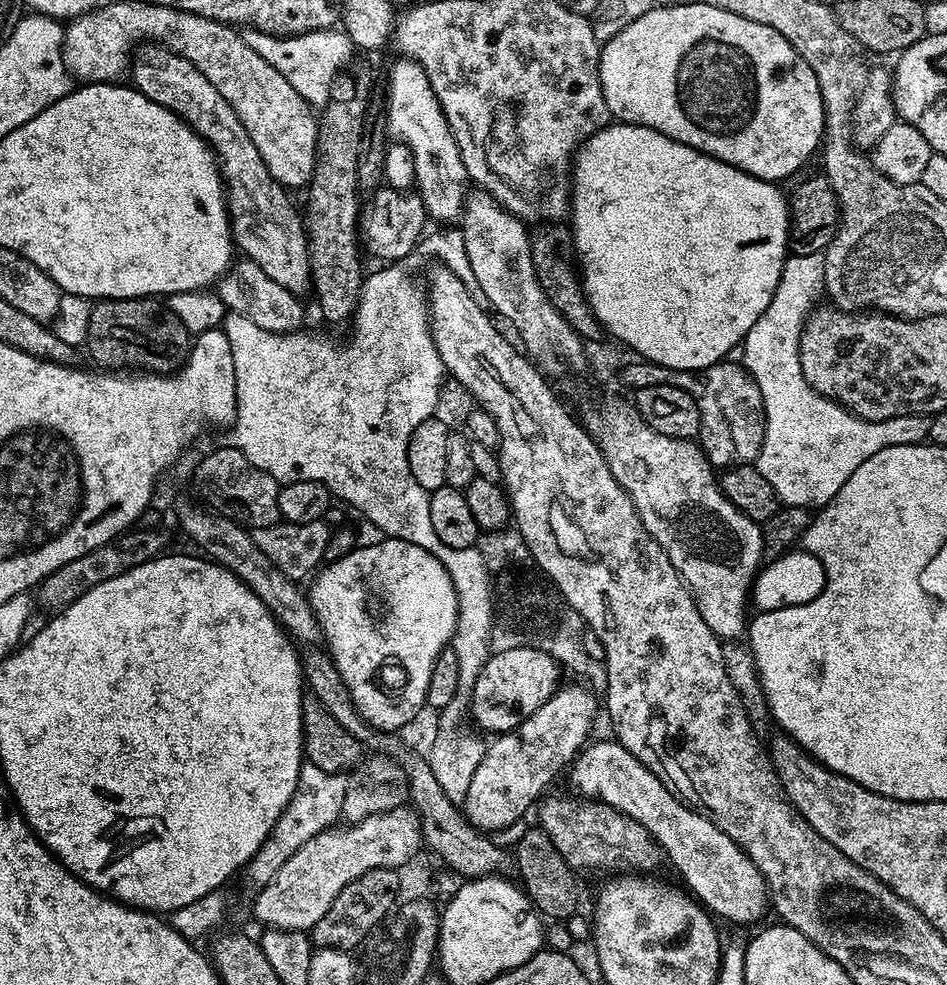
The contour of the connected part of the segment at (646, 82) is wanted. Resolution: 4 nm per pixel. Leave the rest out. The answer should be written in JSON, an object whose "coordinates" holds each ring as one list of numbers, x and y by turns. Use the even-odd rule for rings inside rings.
{"coordinates":[[702,2,651,8,642,18,630,22,626,30,603,41,600,81,608,111,617,121,650,126,666,138,674,138,674,142,682,142,759,180,784,182,780,180,794,175,815,152,817,155,826,131,826,109,818,78,798,50,778,30],[694,40,696,50,684,60,682,70,676,70,681,53]]}

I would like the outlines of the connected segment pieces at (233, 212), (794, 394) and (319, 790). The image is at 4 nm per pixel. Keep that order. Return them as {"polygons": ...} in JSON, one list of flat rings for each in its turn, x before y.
{"polygons":[[[144,42,135,49,130,60,131,83,146,98,176,112,216,153,220,175,224,177,224,190,228,201,228,218,232,222,232,239,247,259,252,260,278,286,304,294,312,283,312,261,308,254,308,233,305,225,292,209,289,191,266,170,258,146,250,142,246,126,234,114,230,102,218,94,214,82,177,52,170,51,159,42]],[[792,254,784,261,782,278,778,282,778,290,774,290,774,298,770,298,770,306,750,326,742,345,744,360,742,367,748,371,752,383,760,392,760,402,764,410,764,441,762,450,756,455,754,466,770,482,776,499,781,505,789,508,811,509,812,504,823,506,842,490,846,478,866,462,866,458,874,458,882,450,890,446,910,446,923,444,929,439,927,415,899,416,889,420,864,420,854,416,847,408,837,404,830,397,822,395,810,382,806,382,806,374,802,374,802,358,800,357,800,339,808,317,821,303,824,290,824,254]],[[307,762,301,764,294,798,290,798,282,818,278,818,266,842,262,842,252,861,246,865,246,873,256,886,268,884,270,878,274,878,274,874,278,874,278,870,282,870,282,866,286,866,286,862,290,862,290,858,294,858,294,854,298,854,298,850,310,842,310,838,322,834,337,823,341,817,342,798,346,798,347,785,347,779,339,772,318,770,318,766]]]}

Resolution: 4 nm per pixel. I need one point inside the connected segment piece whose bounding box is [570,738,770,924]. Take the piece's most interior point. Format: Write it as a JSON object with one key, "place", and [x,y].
{"place":[716,871]}

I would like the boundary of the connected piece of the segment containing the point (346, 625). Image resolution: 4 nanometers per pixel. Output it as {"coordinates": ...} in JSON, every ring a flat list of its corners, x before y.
{"coordinates":[[380,538,377,544,368,544,365,548,356,546,344,558,340,558,332,563,325,563,315,573,311,584,312,590,310,589,307,593,307,597,312,604,317,621,320,623,323,641,326,643,326,650,332,657,332,662,337,668,338,674,342,676,342,680,349,688,350,696,353,699,358,714,361,715,366,723,382,731,395,733,397,730,402,730,400,728,406,727,419,714,420,707,422,709,425,707,426,686,430,686,430,670,434,670,434,662,438,658,438,654,442,649,451,645,452,635,456,632,458,598,454,590,454,582,450,582,450,574,446,574,442,562,438,562,438,558,434,558,434,554,422,550,422,546,414,546,405,540]]}

